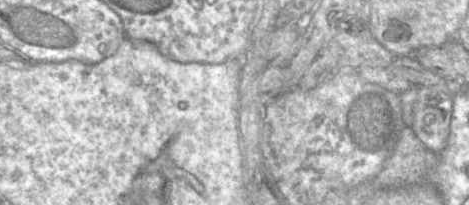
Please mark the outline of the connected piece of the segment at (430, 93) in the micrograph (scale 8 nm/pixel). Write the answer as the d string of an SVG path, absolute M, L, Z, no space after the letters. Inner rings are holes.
M418 88L412 129L427 150L440 154L447 146L453 110L453 97L439 88Z

